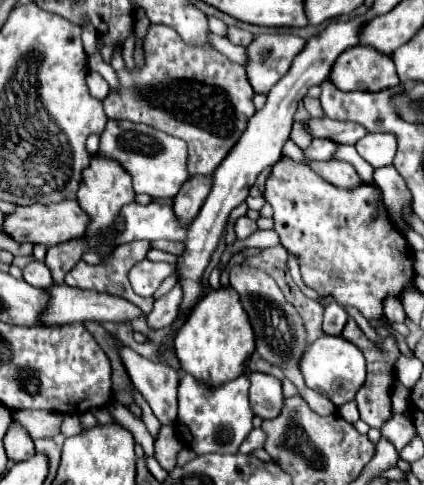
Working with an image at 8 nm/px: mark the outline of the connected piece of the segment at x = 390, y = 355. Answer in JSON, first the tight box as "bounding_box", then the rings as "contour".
{"bounding_box":[341,318,399,428],"contour":[[[353,318],[347,320],[345,328],[343,328],[343,334],[341,334],[345,340],[349,340],[351,344],[355,344],[365,360],[367,360],[367,380],[363,382],[363,386],[359,388],[357,396],[355,396],[355,402],[357,402],[357,408],[359,408],[359,414],[361,414],[361,420],[367,422],[371,428],[381,428],[383,422],[387,422],[391,418],[391,382],[393,382],[393,366],[395,366],[395,360],[399,356],[399,348],[395,344],[395,338],[385,338],[379,346],[375,346],[363,332],[361,328],[355,324]]]}

